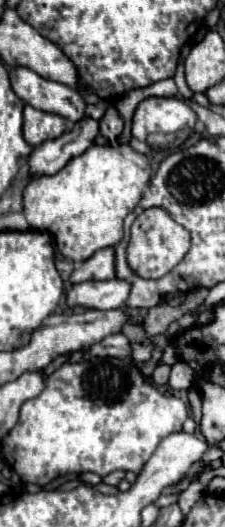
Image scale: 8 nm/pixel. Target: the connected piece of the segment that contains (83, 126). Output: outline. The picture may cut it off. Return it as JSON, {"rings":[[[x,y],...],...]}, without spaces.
{"rings":[[[82,118],[74,122],[60,140],[48,140],[48,144],[40,144],[40,148],[34,148],[32,156],[28,158],[30,172],[40,174],[56,174],[60,168],[66,166],[66,162],[74,156],[84,154],[100,134],[100,122],[94,118]]]}

